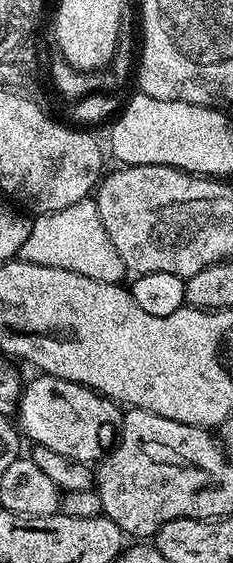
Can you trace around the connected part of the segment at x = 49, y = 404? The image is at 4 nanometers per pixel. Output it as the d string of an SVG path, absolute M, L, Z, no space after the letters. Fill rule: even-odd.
M36 375L36 380L26 385L17 409L17 427L31 444L49 446L65 458L98 462L105 455L103 448L103 423L112 405L98 392L83 384L74 384L56 376Z

